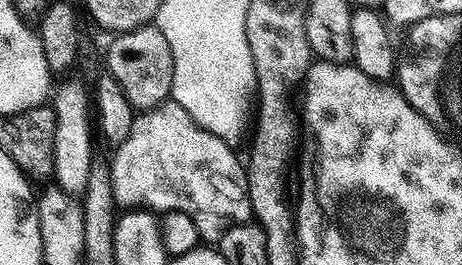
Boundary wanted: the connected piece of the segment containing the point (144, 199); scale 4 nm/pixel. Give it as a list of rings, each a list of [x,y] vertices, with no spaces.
[[[165,102],[156,108],[135,115],[134,125],[122,144],[113,149],[110,166],[114,202],[122,210],[146,209],[155,214],[189,212],[199,217],[211,216],[235,224],[247,223],[254,211],[248,198],[248,182],[243,161],[233,152],[231,145],[214,132],[204,130],[184,110],[184,106]]]

